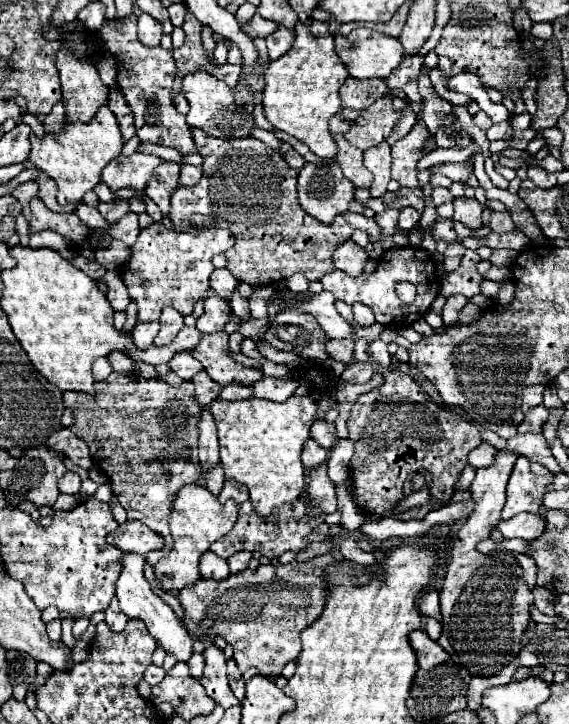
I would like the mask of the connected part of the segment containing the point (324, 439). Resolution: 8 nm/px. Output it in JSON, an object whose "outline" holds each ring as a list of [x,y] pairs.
{"outline":[[[319,419],[319,423],[315,423],[315,427],[311,427],[311,439],[315,439],[325,449],[333,449],[335,443],[339,441],[335,425],[331,425],[323,419]]]}

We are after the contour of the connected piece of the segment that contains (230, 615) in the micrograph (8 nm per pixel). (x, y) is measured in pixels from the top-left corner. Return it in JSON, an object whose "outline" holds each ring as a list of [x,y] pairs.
{"outline":[[[325,553],[287,565],[259,565],[257,571],[245,569],[223,581],[201,579],[195,587],[179,591],[179,601],[185,609],[185,629],[199,639],[223,635],[233,645],[233,657],[241,671],[257,667],[261,675],[281,675],[285,663],[297,659],[301,651],[299,633],[323,611],[325,585],[321,575],[325,563],[335,563],[335,557]]]}

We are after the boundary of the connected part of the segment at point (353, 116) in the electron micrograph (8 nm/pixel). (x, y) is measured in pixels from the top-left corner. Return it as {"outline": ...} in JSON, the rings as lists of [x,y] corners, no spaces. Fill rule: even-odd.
{"outline":[[[385,95],[383,99],[377,99],[371,107],[367,109],[341,109],[329,123],[329,129],[333,135],[343,135],[345,139],[349,139],[355,147],[359,149],[371,149],[375,145],[379,145],[381,141],[385,141],[391,133],[391,129],[395,127],[397,119],[401,117],[401,111],[395,111],[391,105],[391,95]]]}

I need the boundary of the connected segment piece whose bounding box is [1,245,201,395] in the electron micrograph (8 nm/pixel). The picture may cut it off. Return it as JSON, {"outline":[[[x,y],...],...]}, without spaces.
{"outline":[[[15,245],[11,247],[11,255],[17,265],[1,275],[5,285],[1,307],[35,369],[61,391],[83,391],[93,395],[93,361],[97,357],[109,357],[113,351],[123,351],[133,361],[159,365],[169,363],[179,351],[191,351],[201,339],[195,327],[183,327],[171,345],[149,345],[147,349],[139,349],[129,333],[113,327],[115,311],[97,283],[65,261],[57,251]]]}

